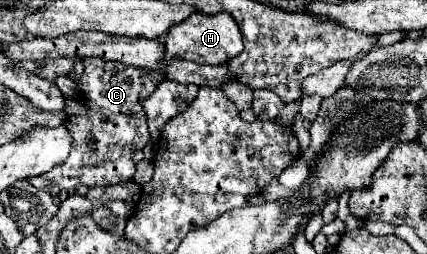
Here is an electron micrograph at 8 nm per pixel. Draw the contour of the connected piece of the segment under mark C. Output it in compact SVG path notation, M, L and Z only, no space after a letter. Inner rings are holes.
M85 58L85 72L77 82L81 100L89 106L87 116L71 116L67 120L67 130L73 138L71 152L65 162L53 170L28 181L41 190L57 196L61 190L75 192L79 186L109 186L117 182L127 182L135 174L135 162L131 160L137 148L149 142L147 114L141 106L155 86L165 78L163 72L153 72L137 66L127 66L123 62L103 62L103 58ZM87 138L95 140L95 150L87 146Z

